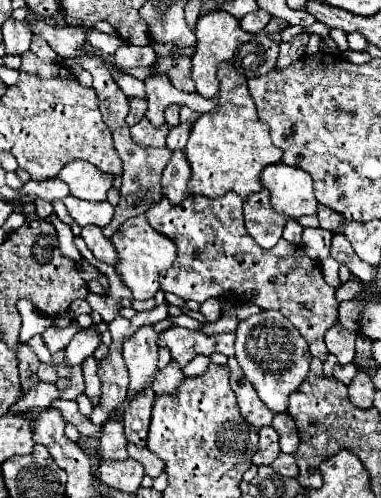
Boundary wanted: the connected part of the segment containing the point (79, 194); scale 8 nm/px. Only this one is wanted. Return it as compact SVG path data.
M84 160L68 162L58 178L68 184L70 194L74 198L90 202L101 202L106 200L107 192L112 187L114 177L106 176L100 172L94 164Z

